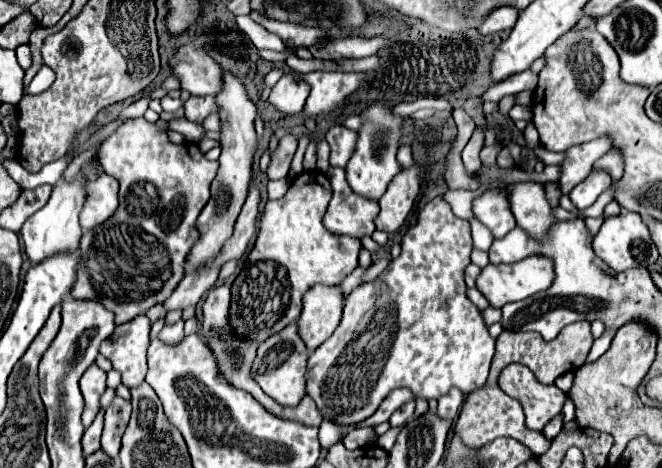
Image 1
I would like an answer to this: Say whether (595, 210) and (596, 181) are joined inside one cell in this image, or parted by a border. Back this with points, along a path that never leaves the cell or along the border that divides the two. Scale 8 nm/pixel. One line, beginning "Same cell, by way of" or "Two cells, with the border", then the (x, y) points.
Two cells, with the border (580, 211), (586, 210), (587, 208), (589, 208), (589, 206), (592, 206), (600, 198), (600, 195), (602, 193), (605, 193), (610, 187), (612, 187)

